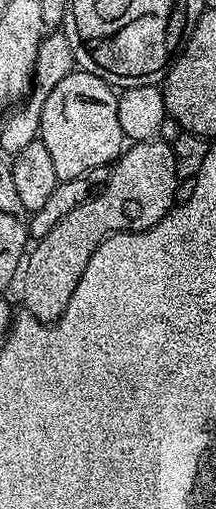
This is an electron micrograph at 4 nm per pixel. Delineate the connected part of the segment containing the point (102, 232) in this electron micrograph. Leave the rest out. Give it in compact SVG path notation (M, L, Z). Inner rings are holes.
M162 141L131 145L113 163L106 187L87 198L84 204L72 208L48 236L33 243L20 278L25 313L36 316L41 322L56 322L64 308L68 308L68 300L72 300L72 292L76 292L76 284L80 284L88 260L92 260L92 252L96 252L105 238L111 234L151 230L169 210L174 209L180 181L178 162L174 159L173 148Z

